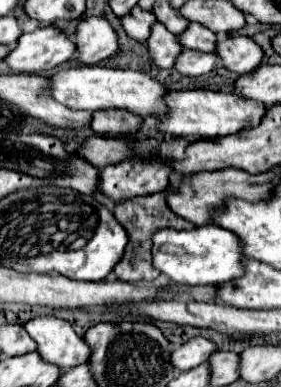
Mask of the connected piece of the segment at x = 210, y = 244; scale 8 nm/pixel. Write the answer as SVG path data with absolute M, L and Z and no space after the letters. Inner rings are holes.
M205 225L191 231L163 229L153 235L155 267L179 285L223 285L227 281L241 279L245 275L243 259L243 243L235 233L219 225Z

